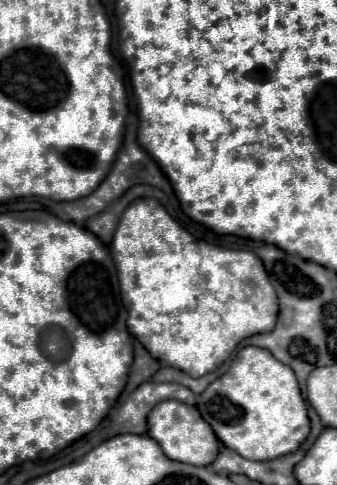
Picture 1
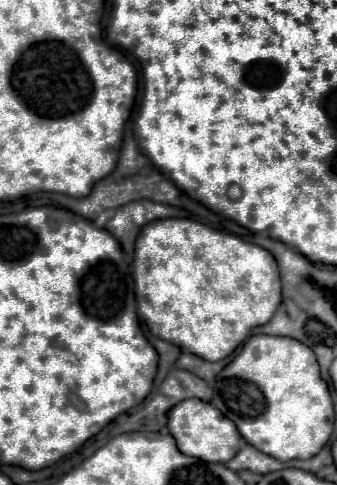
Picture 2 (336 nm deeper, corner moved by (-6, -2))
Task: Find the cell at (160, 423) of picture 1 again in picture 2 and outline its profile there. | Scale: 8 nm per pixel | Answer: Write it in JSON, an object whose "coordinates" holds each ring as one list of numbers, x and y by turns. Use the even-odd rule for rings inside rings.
{"coordinates":[[189,398,175,404,167,416,169,416,167,428,177,442,177,448,185,456,193,456,205,462,229,462,237,454,241,436,235,430,235,424,229,418,223,418,223,414,219,414,219,410,209,402]]}

